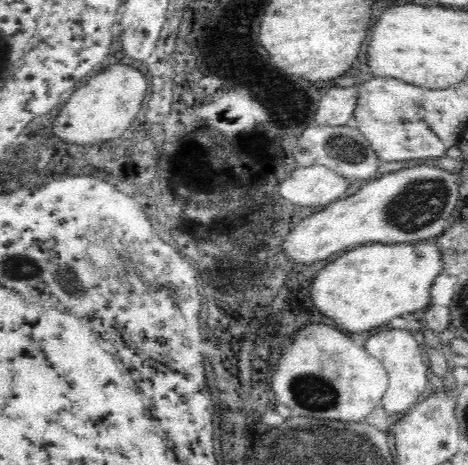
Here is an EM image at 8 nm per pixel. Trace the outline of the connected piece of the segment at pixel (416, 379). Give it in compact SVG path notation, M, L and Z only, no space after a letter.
M384 330L366 340L368 354L376 356L389 376L389 385L382 397L382 405L389 416L401 416L422 399L422 392L428 382L428 366L424 364L422 349L412 335L412 330Z

